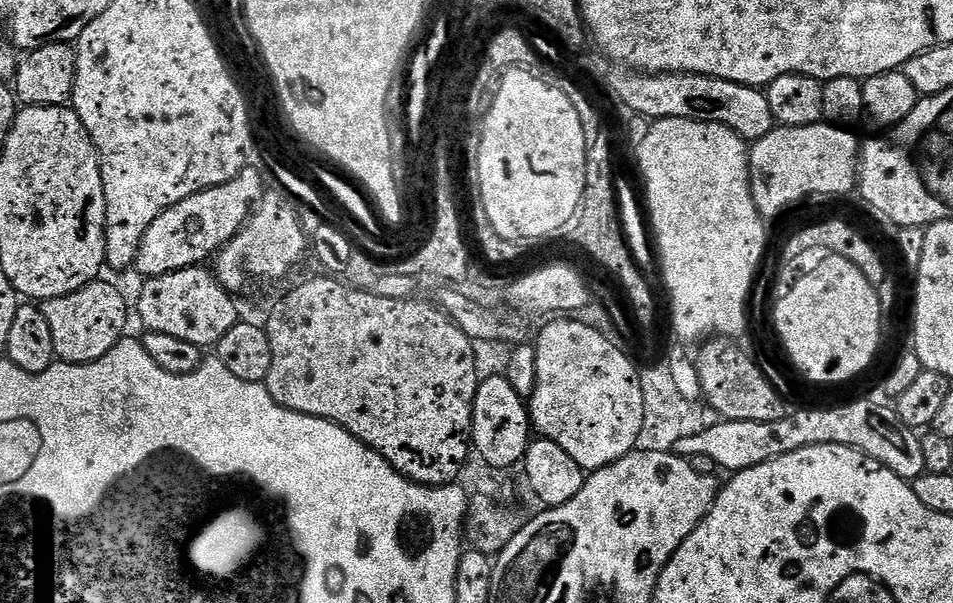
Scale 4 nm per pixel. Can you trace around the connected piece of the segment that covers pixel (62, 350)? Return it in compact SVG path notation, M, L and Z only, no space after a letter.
M97 278L92 283L82 286L82 290L74 290L74 294L66 294L62 298L50 298L43 301L42 307L46 314L46 323L50 325L50 334L54 338L54 350L56 351L56 360L66 364L89 364L94 362L98 358L102 358L102 354L110 354L110 350L114 350L114 346L120 340L125 339L126 333L124 332L128 328L128 312L130 316L130 304L124 301L124 296L115 288L112 284L107 284L104 278Z

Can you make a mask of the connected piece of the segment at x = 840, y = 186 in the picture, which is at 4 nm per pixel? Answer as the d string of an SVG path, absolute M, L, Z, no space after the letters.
M827 122L793 128L777 126L770 130L770 134L766 134L766 138L755 141L748 154L748 173L752 197L760 215L765 218L780 216L791 204L807 196L844 196L851 188L853 191L858 184L858 157L862 144L859 139L856 141L852 132L855 131Z

